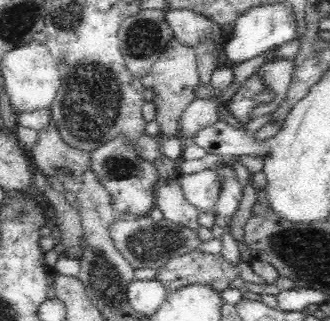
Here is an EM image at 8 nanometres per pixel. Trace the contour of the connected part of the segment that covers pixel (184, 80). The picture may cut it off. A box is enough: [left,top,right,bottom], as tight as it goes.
[142,36,201,137]

